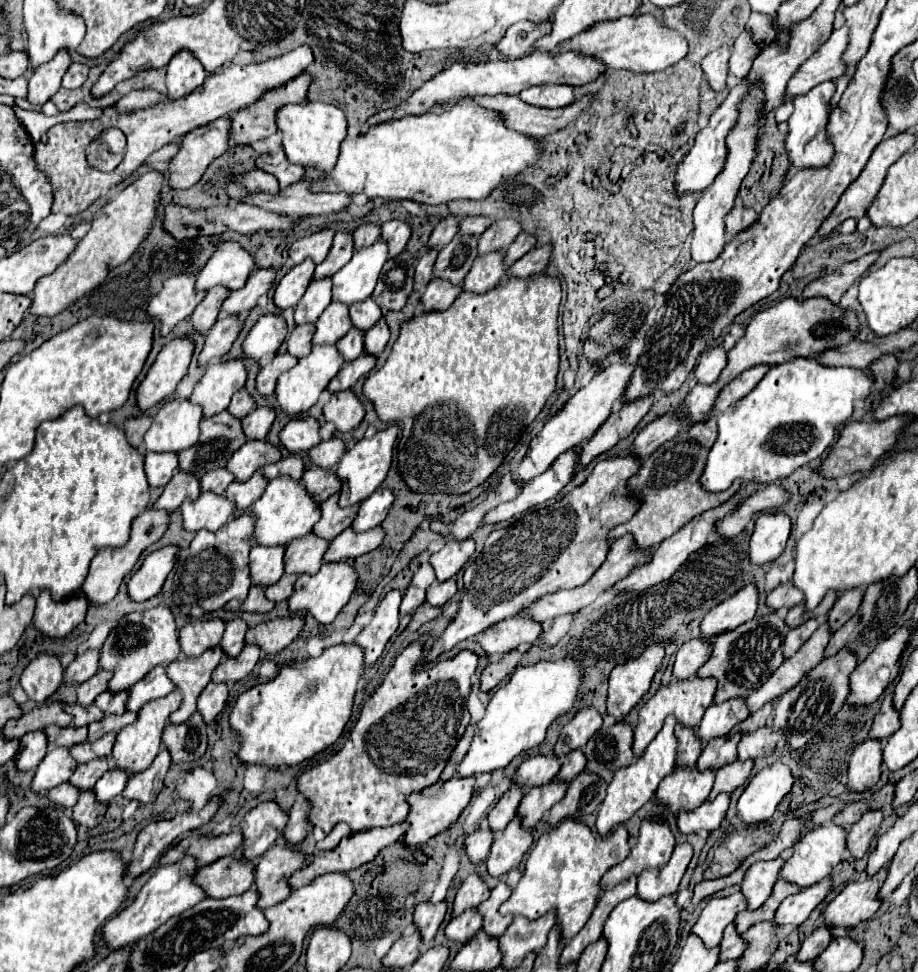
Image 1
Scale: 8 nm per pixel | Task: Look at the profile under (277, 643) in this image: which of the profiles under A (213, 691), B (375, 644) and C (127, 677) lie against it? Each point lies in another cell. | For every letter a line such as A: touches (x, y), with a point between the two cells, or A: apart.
A: apart
B: apart
C: apart

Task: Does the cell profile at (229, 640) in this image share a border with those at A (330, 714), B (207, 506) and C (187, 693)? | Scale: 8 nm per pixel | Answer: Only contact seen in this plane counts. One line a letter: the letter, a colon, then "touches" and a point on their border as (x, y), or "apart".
A: apart
B: apart
C: touches (222, 649)

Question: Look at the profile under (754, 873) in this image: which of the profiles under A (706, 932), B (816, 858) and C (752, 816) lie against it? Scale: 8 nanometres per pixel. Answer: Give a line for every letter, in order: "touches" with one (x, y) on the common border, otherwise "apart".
A: touches (745, 899)
B: touches (780, 868)
C: apart

